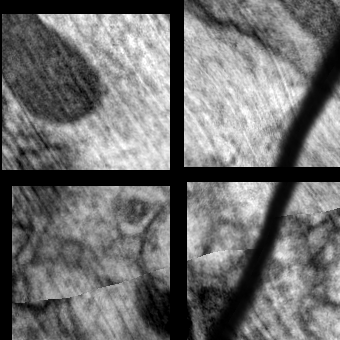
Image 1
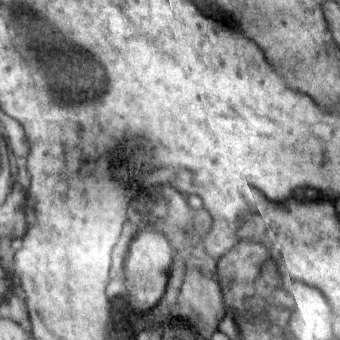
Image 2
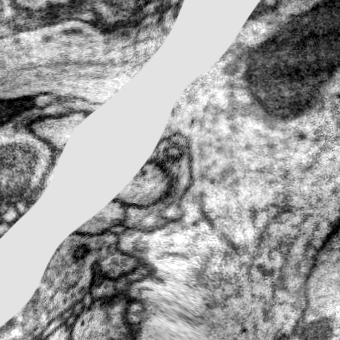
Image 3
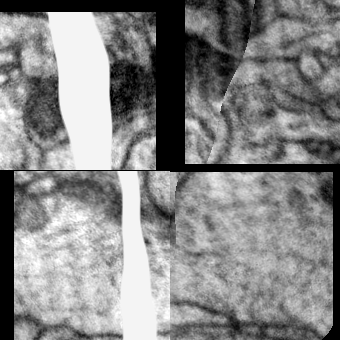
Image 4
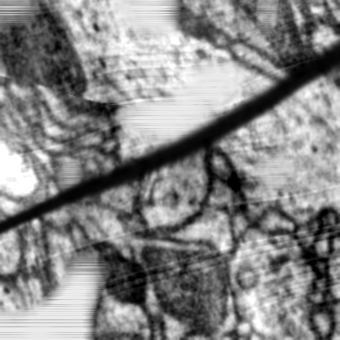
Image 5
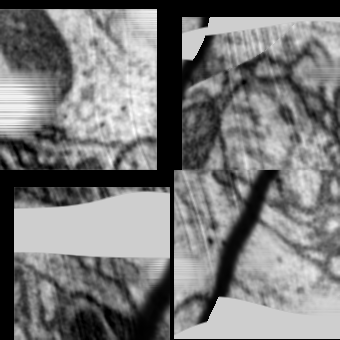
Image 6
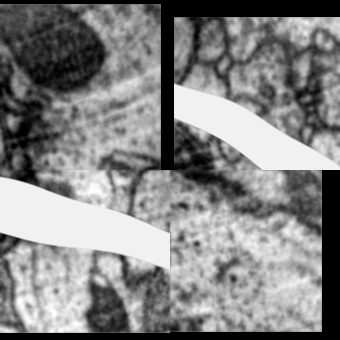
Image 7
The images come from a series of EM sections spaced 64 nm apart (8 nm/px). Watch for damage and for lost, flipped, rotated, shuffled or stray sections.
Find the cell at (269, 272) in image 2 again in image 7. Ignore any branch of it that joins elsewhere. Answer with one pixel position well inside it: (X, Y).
(301, 67)

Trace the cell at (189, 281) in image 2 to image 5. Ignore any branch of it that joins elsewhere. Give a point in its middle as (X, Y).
(214, 228)

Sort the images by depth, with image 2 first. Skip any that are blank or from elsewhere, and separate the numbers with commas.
2, 3, 7, 1, 5, 6, 4

